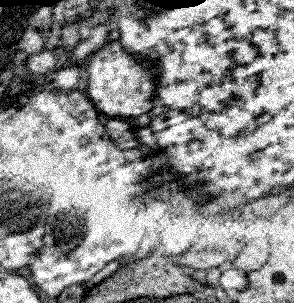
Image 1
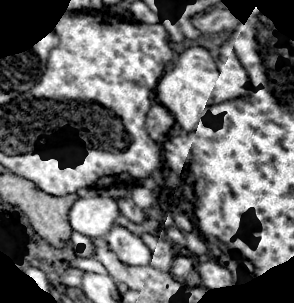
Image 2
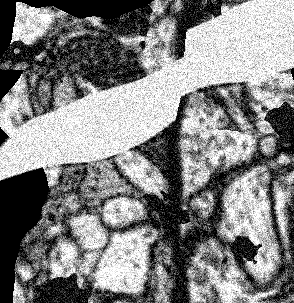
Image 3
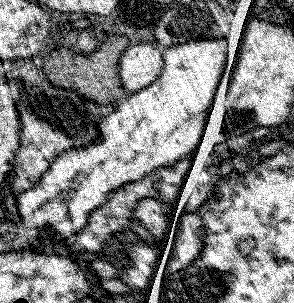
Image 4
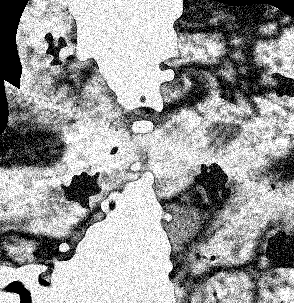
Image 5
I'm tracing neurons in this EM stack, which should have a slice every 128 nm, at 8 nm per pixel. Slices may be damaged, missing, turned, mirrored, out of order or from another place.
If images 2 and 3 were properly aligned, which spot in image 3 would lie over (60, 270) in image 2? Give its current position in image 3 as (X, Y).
(55, 228)

